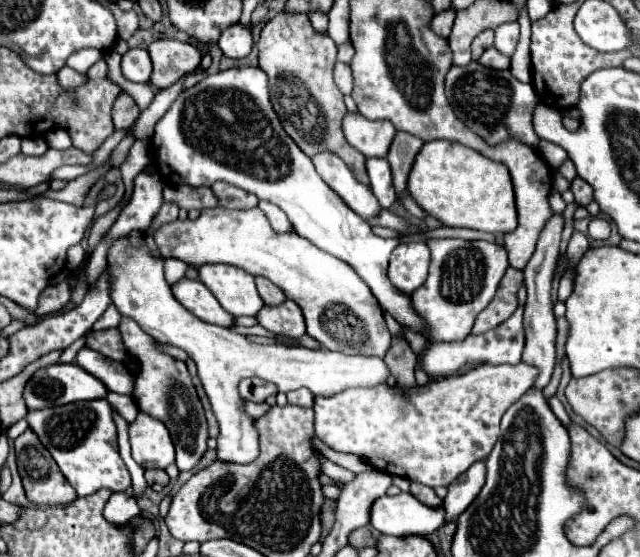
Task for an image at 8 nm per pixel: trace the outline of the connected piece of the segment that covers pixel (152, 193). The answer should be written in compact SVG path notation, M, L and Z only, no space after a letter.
M143 170L141 174L135 176L133 182L135 182L135 186L133 186L133 194L131 194L129 206L125 206L125 210L119 214L117 222L107 230L107 234L103 236L103 240L97 244L97 248L93 250L93 254L91 254L91 258L89 258L89 268L87 268L87 282L89 282L89 284L93 284L93 282L97 280L97 276L105 270L105 266L107 266L107 252L109 252L109 248L113 246L113 242L115 242L117 238L129 234L131 230L141 230L141 232L145 232L145 230L149 228L153 216L157 214L157 210L159 210L161 204L163 204L163 194L161 194L161 192L163 192L163 180L161 180L161 176L151 176L149 172Z

